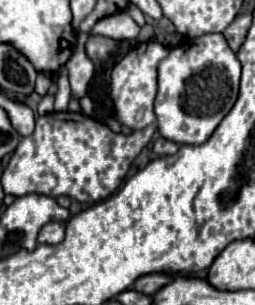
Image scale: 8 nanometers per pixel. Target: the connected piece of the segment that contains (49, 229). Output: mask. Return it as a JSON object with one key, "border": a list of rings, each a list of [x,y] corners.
{"border":[[[48,222],[42,226],[40,234],[38,234],[38,242],[40,244],[60,244],[64,240],[64,222]]]}

